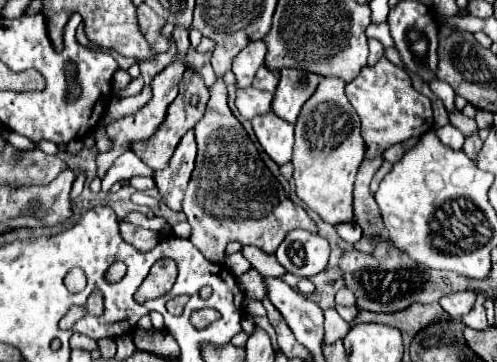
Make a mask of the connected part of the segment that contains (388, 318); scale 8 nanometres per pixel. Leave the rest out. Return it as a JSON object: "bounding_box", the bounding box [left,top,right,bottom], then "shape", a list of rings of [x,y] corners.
{"bounding_box":[350,303,450,337],"shape":[[[414,303],[398,313],[370,313],[370,311],[362,309],[362,311],[358,311],[356,319],[350,321],[350,327],[358,325],[358,323],[384,323],[384,325],[396,327],[402,333],[408,333],[414,337],[422,327],[426,327],[434,321],[440,321],[440,319],[450,319],[450,315],[446,315],[442,311],[442,307],[438,307],[438,303],[430,303],[430,305]]]}

